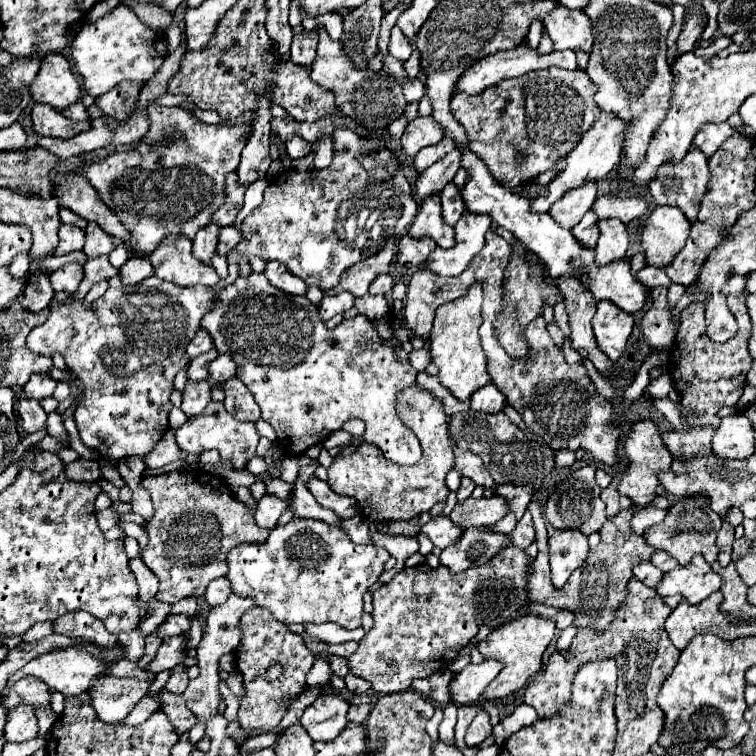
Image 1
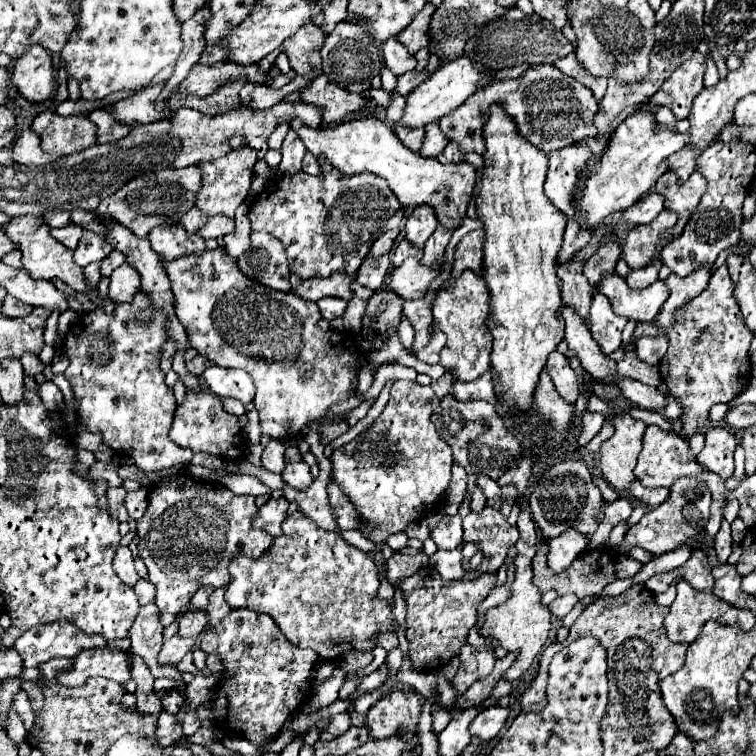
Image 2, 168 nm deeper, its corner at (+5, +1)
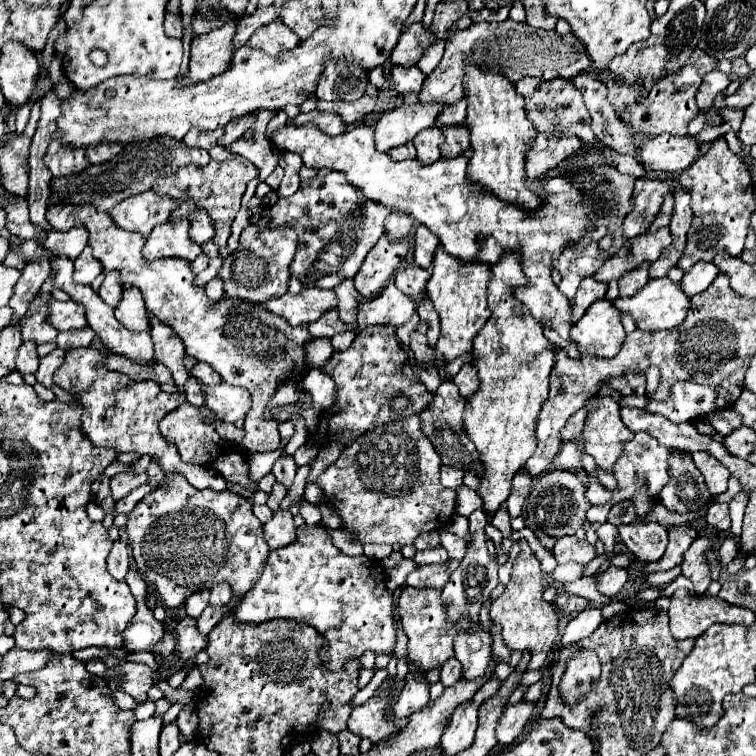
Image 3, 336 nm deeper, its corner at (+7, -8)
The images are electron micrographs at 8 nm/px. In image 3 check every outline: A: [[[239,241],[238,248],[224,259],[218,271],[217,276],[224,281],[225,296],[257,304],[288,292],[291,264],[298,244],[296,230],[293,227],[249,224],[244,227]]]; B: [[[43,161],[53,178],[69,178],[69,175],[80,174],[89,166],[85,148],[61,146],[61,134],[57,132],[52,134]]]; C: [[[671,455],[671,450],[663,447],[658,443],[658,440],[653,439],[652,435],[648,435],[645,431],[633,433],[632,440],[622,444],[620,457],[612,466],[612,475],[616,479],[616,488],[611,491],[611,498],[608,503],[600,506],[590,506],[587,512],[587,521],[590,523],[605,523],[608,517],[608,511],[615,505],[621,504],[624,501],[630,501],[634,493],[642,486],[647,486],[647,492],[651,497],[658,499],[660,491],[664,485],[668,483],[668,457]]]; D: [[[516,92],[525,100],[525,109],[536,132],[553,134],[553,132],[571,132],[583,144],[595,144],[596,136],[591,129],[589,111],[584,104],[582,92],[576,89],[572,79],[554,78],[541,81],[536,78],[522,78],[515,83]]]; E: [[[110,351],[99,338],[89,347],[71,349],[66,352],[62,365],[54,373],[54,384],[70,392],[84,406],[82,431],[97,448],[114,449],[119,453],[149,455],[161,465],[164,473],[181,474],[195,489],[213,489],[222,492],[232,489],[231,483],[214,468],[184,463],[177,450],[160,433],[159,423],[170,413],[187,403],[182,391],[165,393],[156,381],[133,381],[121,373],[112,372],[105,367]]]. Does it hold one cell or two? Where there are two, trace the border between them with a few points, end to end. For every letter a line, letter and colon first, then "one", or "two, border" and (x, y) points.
A: one
B: one
C: one
D: one
E: one

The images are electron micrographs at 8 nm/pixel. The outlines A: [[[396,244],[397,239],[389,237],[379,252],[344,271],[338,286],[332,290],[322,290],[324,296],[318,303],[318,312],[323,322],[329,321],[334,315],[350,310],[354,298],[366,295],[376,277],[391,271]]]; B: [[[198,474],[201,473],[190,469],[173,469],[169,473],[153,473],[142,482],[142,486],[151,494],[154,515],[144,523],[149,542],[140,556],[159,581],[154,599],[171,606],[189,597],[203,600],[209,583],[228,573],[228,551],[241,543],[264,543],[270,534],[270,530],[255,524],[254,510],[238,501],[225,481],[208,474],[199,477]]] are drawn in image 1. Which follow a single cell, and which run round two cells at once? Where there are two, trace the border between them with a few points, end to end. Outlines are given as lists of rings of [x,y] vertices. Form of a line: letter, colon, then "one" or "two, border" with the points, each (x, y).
A: two, border (324, 296), (346, 290), (354, 297)
B: one

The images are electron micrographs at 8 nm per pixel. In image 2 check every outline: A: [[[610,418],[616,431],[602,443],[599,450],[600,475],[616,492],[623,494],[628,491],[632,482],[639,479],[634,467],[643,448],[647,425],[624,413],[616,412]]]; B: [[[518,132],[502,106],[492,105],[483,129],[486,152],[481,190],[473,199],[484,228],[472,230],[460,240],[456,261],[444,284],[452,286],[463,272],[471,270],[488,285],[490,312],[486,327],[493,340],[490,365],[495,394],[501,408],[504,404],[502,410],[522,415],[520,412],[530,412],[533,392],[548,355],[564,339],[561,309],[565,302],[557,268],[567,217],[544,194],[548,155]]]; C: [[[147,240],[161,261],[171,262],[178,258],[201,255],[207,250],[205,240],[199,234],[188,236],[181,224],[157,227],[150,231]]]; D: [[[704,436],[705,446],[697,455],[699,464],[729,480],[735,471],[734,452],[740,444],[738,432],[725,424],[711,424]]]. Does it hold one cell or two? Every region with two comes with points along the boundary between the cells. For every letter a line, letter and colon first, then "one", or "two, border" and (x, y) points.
A: one
B: two, border (484, 229), (483, 253), (483, 276)
C: one
D: one

